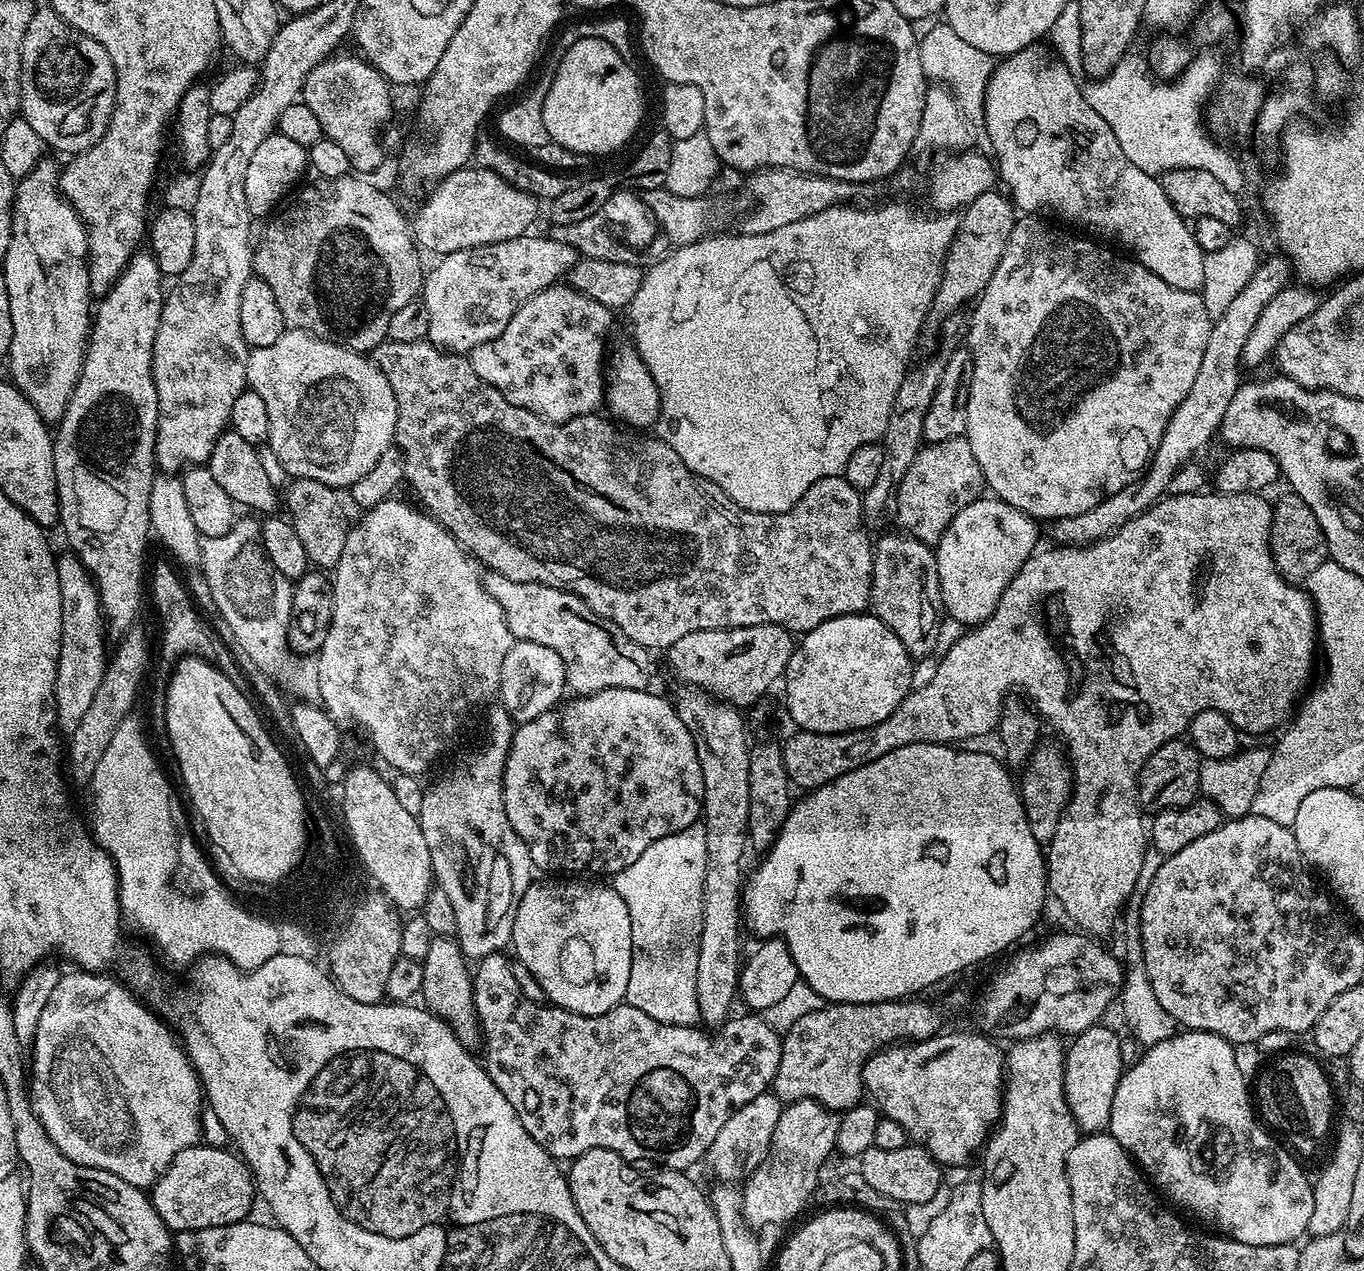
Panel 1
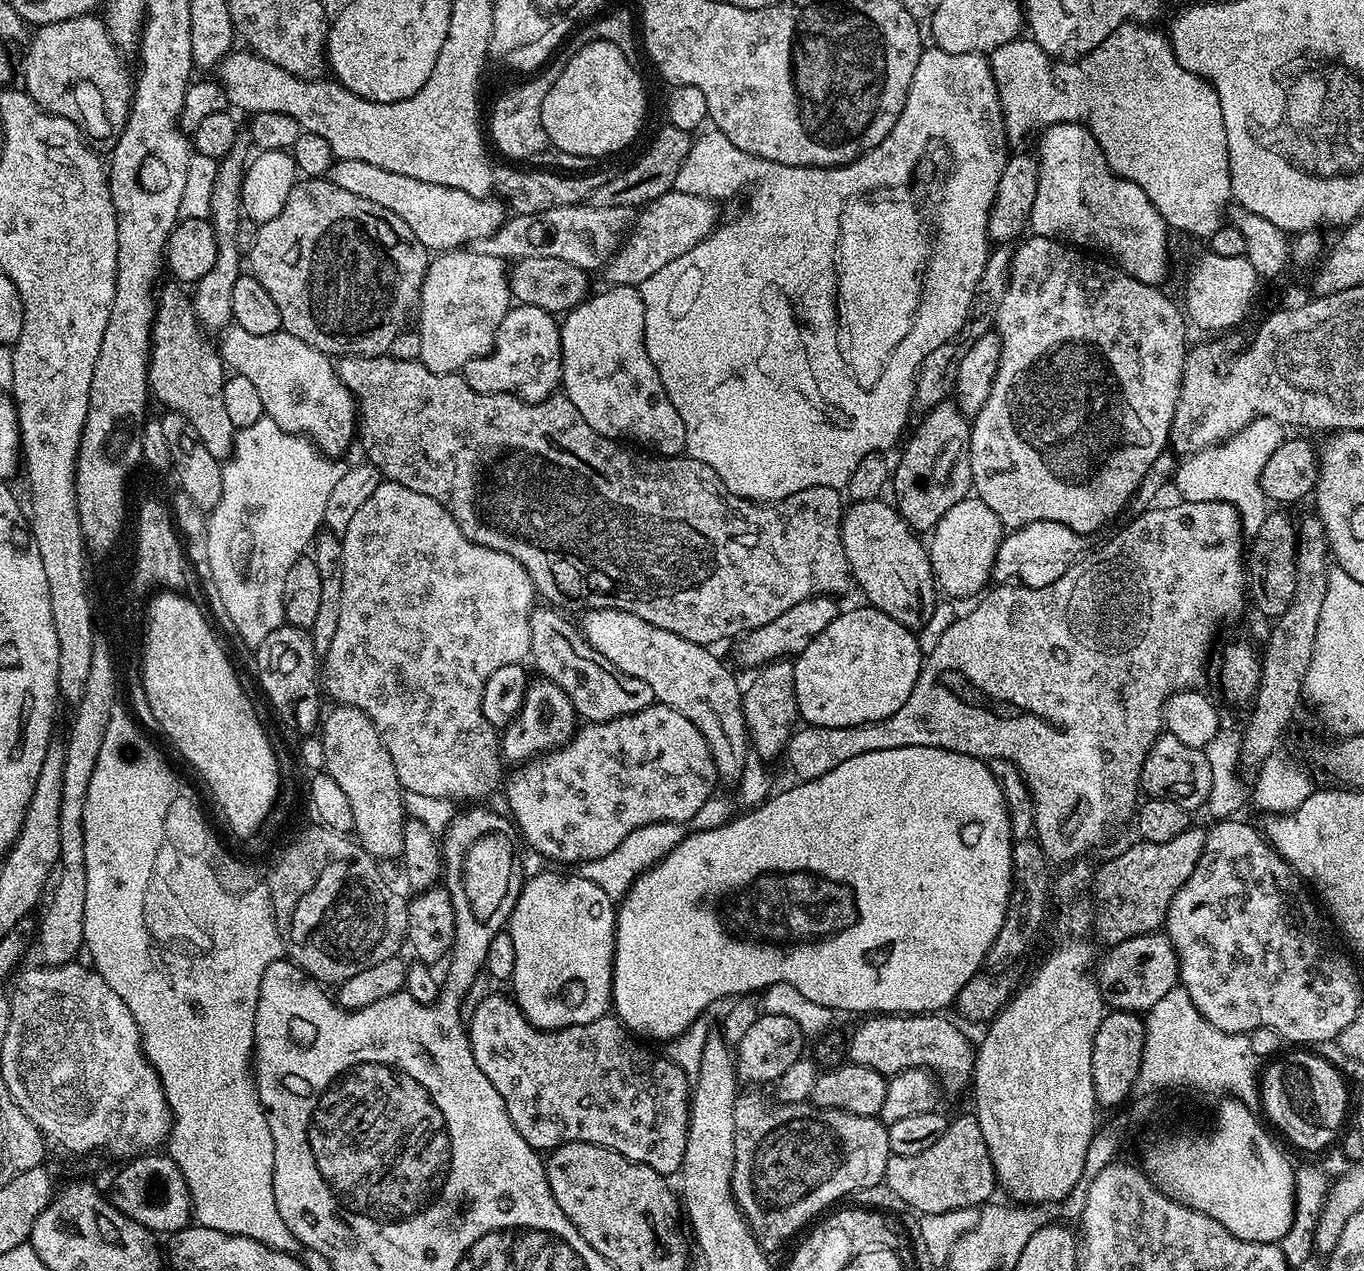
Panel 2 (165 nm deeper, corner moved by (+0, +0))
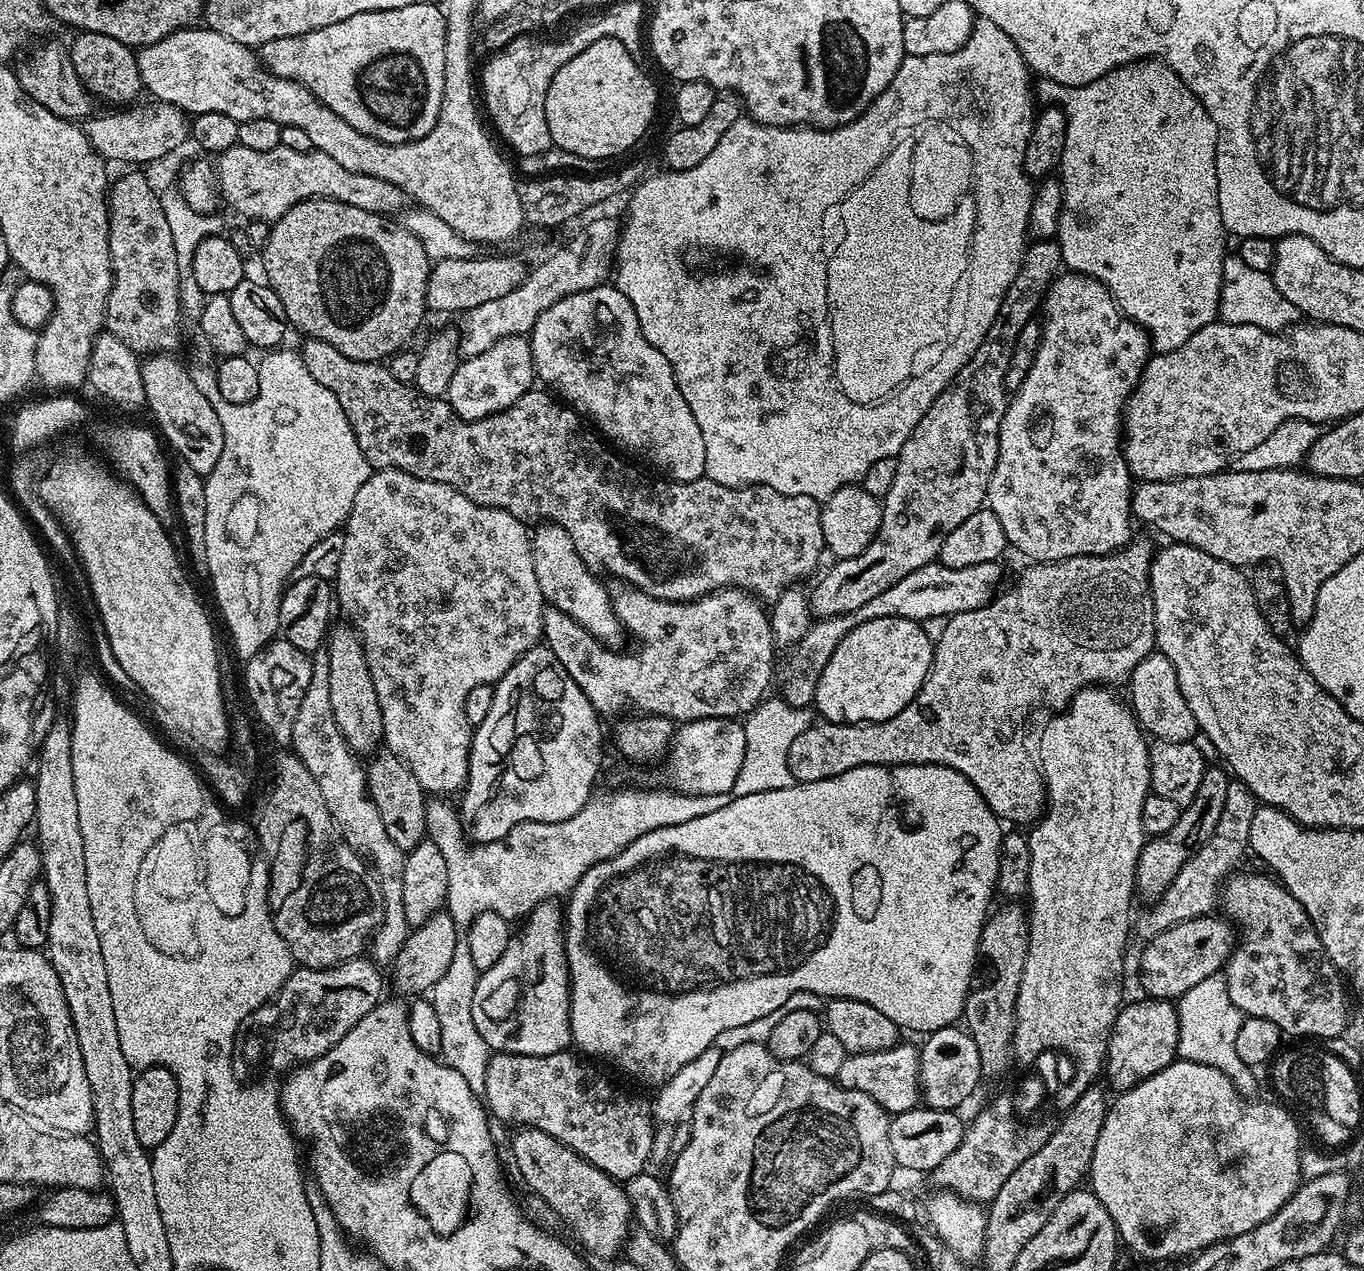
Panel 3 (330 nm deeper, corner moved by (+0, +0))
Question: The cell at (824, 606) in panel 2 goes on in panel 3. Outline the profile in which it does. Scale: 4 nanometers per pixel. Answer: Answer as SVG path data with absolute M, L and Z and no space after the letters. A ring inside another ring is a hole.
M1055 239L1037 240L1027 245L1024 261L1020 263L1014 282L1006 290L1002 298L1002 306L994 318L988 331L988 338L966 366L948 383L946 390L926 410L922 422L910 434L910 438L902 446L896 462L894 486L882 498L882 522L875 538L854 558L836 560L833 568L817 582L808 592L808 609L813 617L841 616L858 610L858 606L866 606L870 598L882 594L882 590L890 590L894 582L902 582L906 574L914 574L914 570L922 570L922 566L933 563L942 550L942 542L950 534L950 530L958 530L970 514L979 512L985 507L988 495L988 483L994 474L996 459L1000 453L998 438L1002 418L1008 409L1010 393L1004 386L1006 370L1010 370L1012 355L1016 349L1016 340L1028 324L1033 323L1035 314L1044 303L1048 287L1057 276L1061 275L1064 259L1060 246Z

